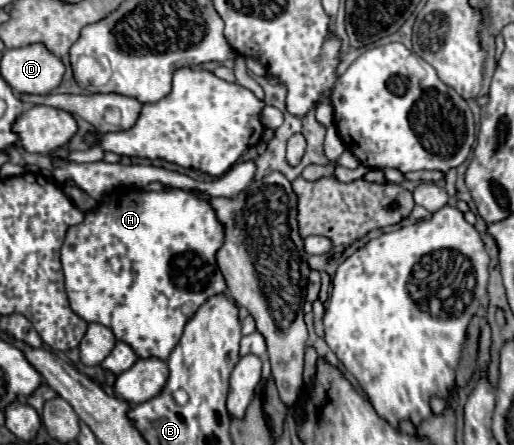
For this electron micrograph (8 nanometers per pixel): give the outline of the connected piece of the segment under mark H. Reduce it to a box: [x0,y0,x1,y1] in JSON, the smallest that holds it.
[62,189,226,361]

